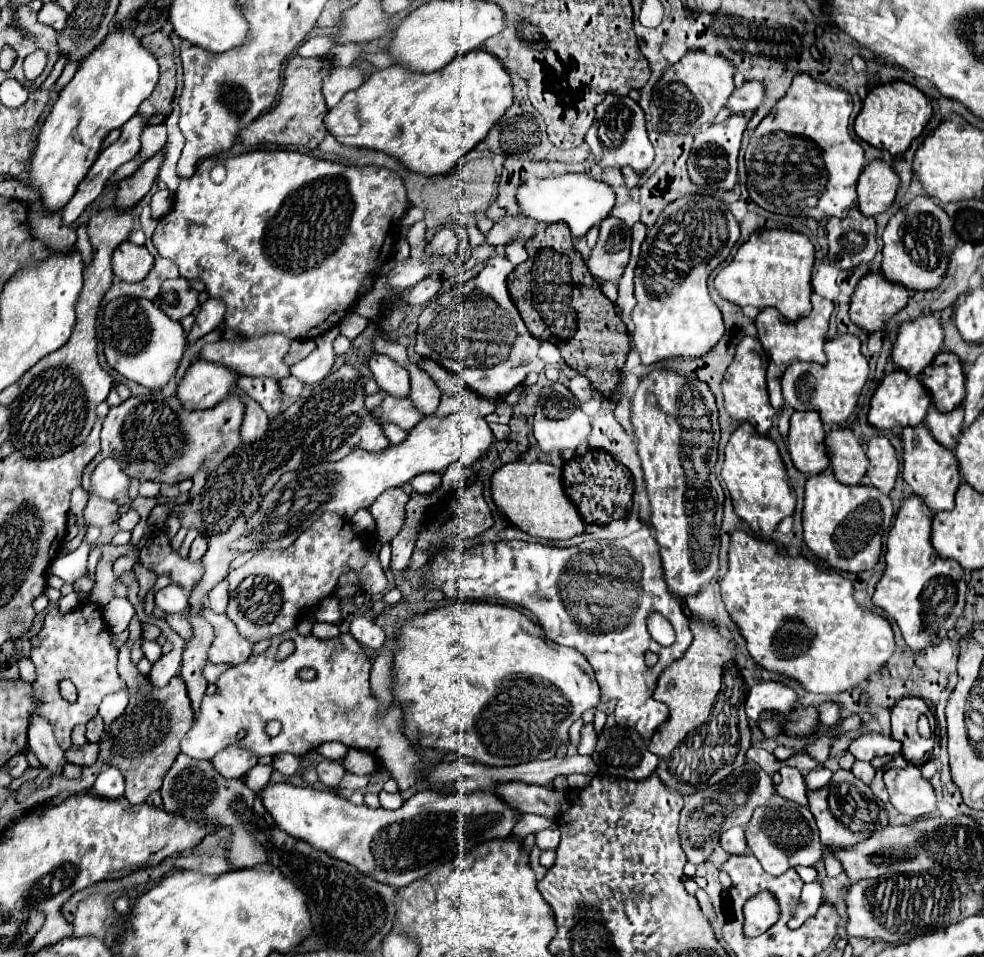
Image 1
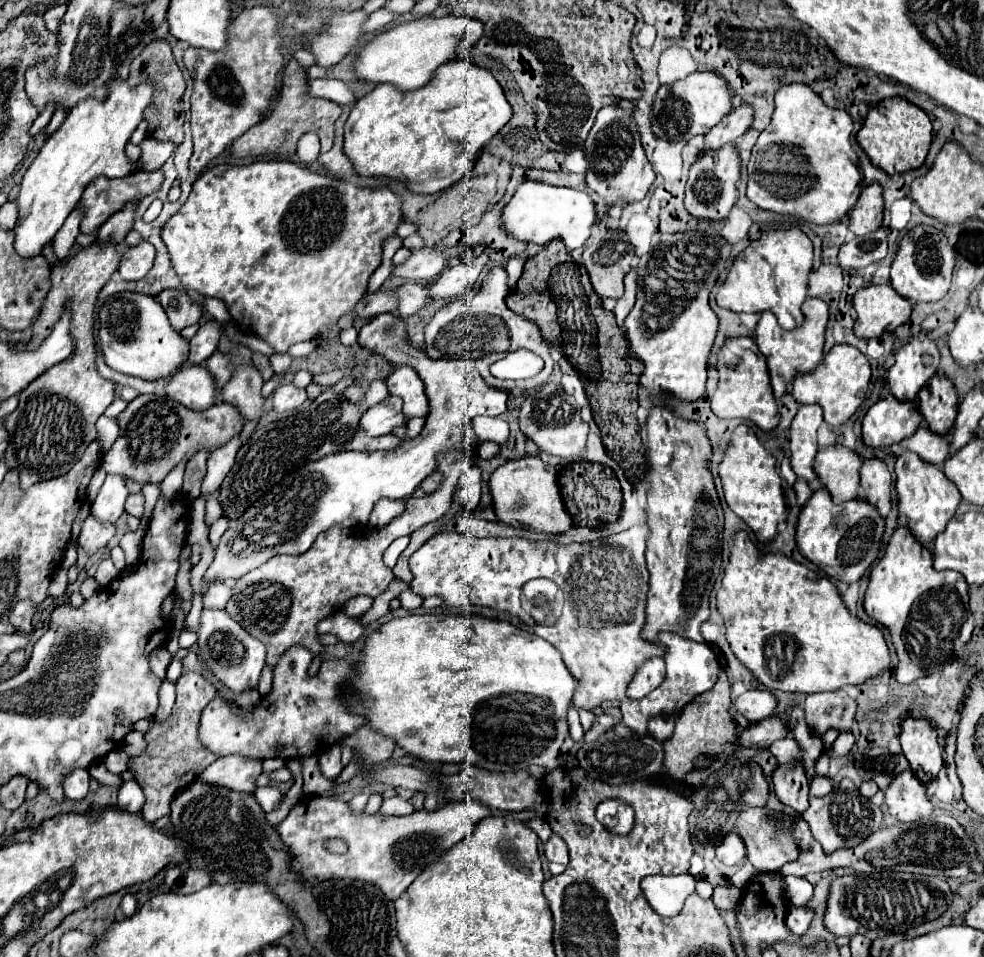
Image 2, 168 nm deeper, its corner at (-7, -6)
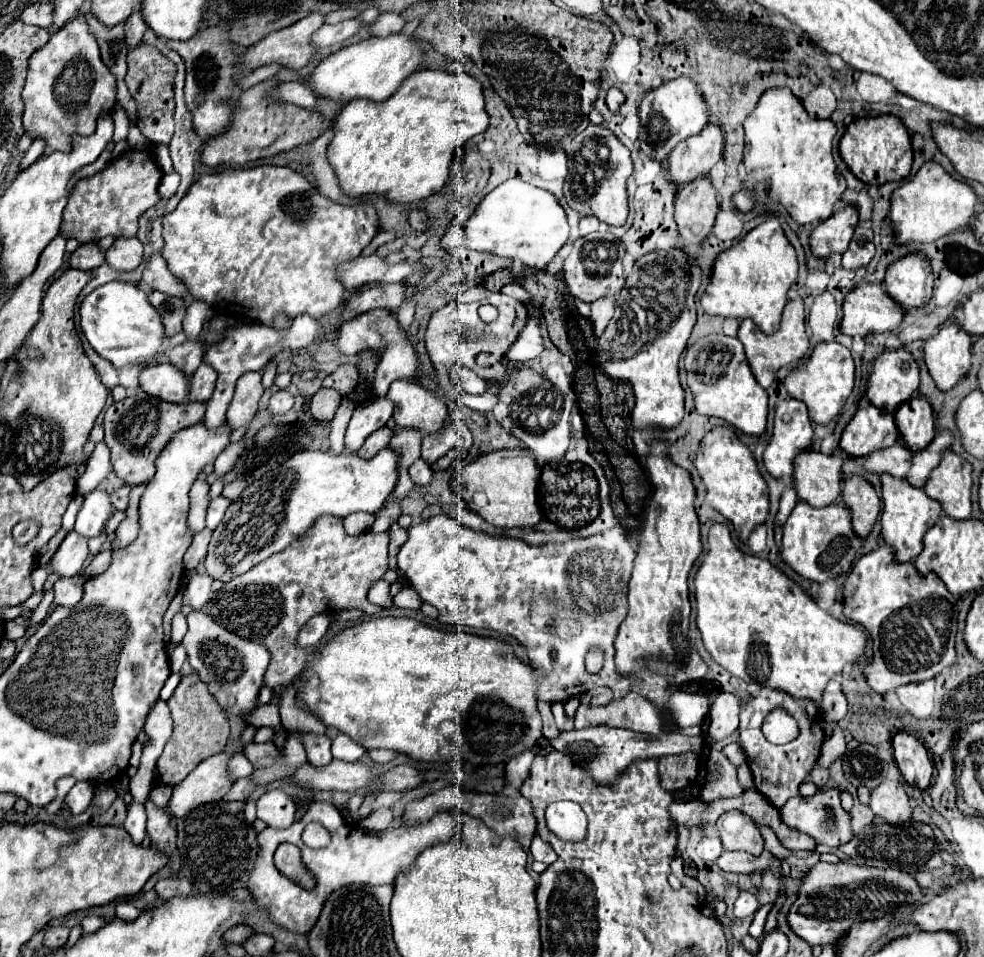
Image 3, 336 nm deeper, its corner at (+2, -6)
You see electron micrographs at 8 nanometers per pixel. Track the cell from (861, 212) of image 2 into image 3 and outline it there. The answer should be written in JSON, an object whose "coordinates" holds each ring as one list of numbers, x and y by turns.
{"coordinates":[[845,205,841,213,833,213,827,221,811,233,811,249,817,257,829,253,843,253,851,241,851,235,859,223,859,211,855,205]]}

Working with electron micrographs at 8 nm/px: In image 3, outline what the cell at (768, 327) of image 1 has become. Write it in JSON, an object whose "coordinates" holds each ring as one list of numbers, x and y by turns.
{"coordinates":[[797,297,787,303,785,315,781,321,781,329,775,335,763,335,763,331,759,331,759,327,755,327,755,323,751,319,743,319,741,327,739,327,739,341,745,345,745,355,747,355,751,369,753,369,755,379,759,381,759,385,763,389,767,389,773,383,777,371,785,363,799,361,809,351,809,339,805,333,805,303,803,303,803,299]]}

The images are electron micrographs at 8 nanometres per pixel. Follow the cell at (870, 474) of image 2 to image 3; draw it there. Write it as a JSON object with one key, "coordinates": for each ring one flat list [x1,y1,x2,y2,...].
{"coordinates":[[859,475,845,477,843,481,843,503,853,511,853,529,859,537,867,537,877,521,881,499,875,487]]}

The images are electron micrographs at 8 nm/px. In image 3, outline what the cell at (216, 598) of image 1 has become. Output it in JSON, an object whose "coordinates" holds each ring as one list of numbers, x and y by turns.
{"coordinates":[[193,575,189,581,185,595,183,595,183,605,189,605,193,609,203,609,205,603,211,599,211,583,213,579,209,575]]}

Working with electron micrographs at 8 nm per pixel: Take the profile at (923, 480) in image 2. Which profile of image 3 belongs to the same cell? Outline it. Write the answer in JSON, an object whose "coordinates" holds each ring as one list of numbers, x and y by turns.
{"coordinates":[[881,475,883,483,883,515,881,515,881,535,887,545,895,549,897,561,913,561,923,549,925,531,937,523,941,517,941,505,931,501,923,489,911,487,907,479,891,479,891,475]]}

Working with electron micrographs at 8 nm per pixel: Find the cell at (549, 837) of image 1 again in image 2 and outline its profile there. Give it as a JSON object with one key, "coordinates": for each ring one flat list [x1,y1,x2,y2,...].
{"coordinates":[[552,835,546,845,544,845,544,855,548,861,556,861,556,863,562,863,562,865,568,865,568,849,566,849,566,843,558,837,558,835]]}

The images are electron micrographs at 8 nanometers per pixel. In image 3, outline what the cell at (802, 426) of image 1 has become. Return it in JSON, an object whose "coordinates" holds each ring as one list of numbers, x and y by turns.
{"coordinates":[[787,399,783,403,777,405,775,409,775,429,773,429,773,437,763,453,763,461,767,471,785,481,785,485,793,485,793,459,797,453,809,449,813,443,813,425,811,419,807,415,807,405,799,399]]}

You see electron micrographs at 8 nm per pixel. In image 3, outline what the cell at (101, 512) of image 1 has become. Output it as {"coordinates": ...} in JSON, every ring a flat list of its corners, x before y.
{"coordinates":[[71,531,59,545,57,553,51,559,53,573,59,573,61,577,75,577,79,575,89,551,87,551,87,537]]}

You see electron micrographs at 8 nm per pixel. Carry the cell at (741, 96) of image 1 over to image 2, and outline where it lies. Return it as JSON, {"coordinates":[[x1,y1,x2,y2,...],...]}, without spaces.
{"coordinates":[[740,105,734,111,730,111,718,125,714,125,704,139,704,147,700,149,700,155,708,151,718,151,728,143,734,143,740,135,748,131,752,123,752,107]]}

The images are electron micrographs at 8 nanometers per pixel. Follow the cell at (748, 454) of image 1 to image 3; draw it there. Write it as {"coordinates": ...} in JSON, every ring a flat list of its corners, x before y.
{"coordinates":[[715,427,701,441,695,467,707,487,707,503,725,515,735,525,739,539,747,543,753,529,765,523,769,513,769,489,749,447,729,427]]}

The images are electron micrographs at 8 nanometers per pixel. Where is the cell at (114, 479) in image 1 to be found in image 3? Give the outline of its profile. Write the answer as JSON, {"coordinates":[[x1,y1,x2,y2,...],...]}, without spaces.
{"coordinates":[[95,489,85,497,85,503,75,521,75,531,83,537,97,537,103,533,103,527,111,515,113,505,109,499,109,491]]}

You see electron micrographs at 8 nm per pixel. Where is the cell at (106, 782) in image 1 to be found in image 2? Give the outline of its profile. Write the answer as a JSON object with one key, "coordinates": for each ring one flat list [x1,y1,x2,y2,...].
{"coordinates":[[126,781,118,791,118,807,134,815,140,815,142,805,144,805,144,793,140,785,136,781]]}

